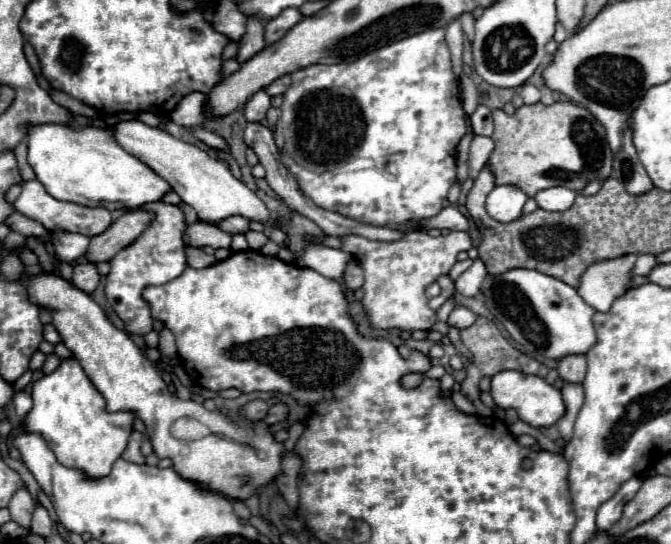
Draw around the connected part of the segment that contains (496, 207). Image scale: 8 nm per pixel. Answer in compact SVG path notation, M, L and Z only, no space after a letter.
M505 184L505 186L495 186L491 190L485 208L489 216L495 218L497 222L513 222L521 216L525 202L527 202L527 194L521 188L513 184Z

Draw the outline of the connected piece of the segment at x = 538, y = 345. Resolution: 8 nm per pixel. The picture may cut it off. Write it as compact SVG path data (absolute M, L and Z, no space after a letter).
M513 268L503 274L487 274L481 286L481 298L487 304L489 312L499 320L509 336L519 342L527 354L531 356L545 356L545 358L563 358L565 354L585 354L595 344L595 328L593 328L593 314L595 310L583 302L583 298L577 294L577 290L553 276L541 274L537 270L527 268Z

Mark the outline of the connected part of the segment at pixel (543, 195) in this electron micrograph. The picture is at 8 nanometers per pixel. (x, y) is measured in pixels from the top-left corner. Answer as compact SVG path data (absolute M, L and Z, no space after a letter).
M555 186L555 188L547 188L547 190L537 192L533 198L535 198L537 206L543 208L543 210L565 212L573 206L573 202L577 198L577 192L573 192L569 188L563 188L563 186Z

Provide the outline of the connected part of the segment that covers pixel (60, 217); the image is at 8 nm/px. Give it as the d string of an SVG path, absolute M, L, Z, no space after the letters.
M39 180L23 182L21 188L23 188L23 192L13 206L17 208L17 212L21 212L33 220L39 220L49 232L69 230L69 232L79 232L85 236L97 236L103 230L107 230L111 224L111 212L107 208L87 208L87 206L77 206L73 202L61 202L61 200L53 198Z

